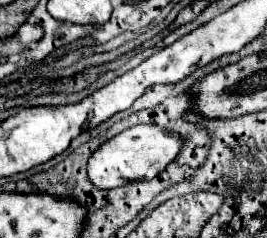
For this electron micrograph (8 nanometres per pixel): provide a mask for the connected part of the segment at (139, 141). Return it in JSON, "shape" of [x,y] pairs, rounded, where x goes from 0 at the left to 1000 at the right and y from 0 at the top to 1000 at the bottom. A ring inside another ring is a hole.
{"shape":[[[599,525],[487,534],[352,634],[352,651],[330,676],[330,744],[367,794],[457,786],[517,752],[577,752],[584,735],[622,718],[622,702],[644,676],[659,676],[682,609],[689,584],[667,559],[622,550]]]}

